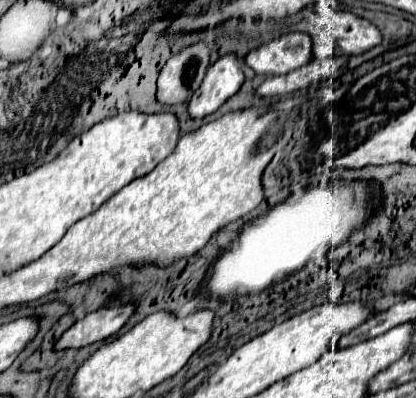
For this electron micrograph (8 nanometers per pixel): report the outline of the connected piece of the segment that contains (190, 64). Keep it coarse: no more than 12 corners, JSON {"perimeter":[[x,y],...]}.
{"perimeter":[[208,43],[172,55],[158,77],[162,105],[186,103],[202,83]]}

